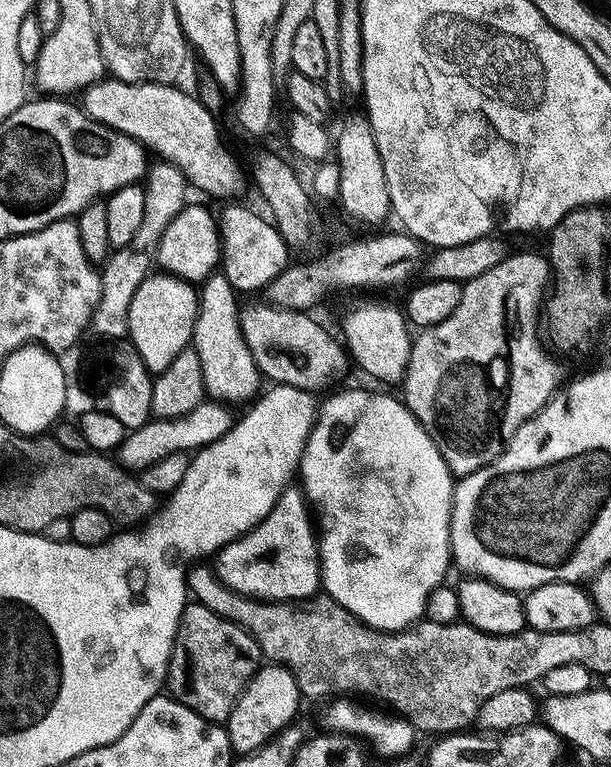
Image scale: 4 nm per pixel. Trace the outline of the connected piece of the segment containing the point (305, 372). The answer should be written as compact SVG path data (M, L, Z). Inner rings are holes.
M267 302L252 304L240 314L241 329L246 345L254 356L260 375L273 385L288 384L303 392L319 393L319 388L328 388L339 376L344 376L350 366L347 347L335 340L314 318L305 312L276 308Z

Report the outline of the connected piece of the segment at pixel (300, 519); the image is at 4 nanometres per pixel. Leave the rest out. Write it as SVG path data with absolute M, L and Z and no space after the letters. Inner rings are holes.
M299 487L288 488L282 498L270 510L270 514L252 532L240 540L228 544L215 557L214 569L219 580L238 595L260 601L302 601L321 595L322 573L320 571L320 542L318 528L314 523L314 512L310 501Z

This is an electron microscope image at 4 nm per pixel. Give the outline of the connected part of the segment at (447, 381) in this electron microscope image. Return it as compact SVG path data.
M524 252L521 256L509 255L501 265L495 266L494 270L489 270L481 277L474 278L473 281L464 284L462 303L458 305L458 310L454 310L454 314L450 314L450 318L446 318L446 322L442 322L442 326L423 329L415 337L408 372L402 381L402 389L404 388L402 400L408 405L408 409L416 415L416 419L423 424L430 434L430 438L436 442L442 458L446 458L446 464L448 469L452 471L453 477L463 478L493 464L504 453L505 448L514 438L514 434L518 434L518 430L522 426L526 426L528 420L533 420L565 383L564 372L560 369L559 362L555 360L557 357L555 355L548 356L547 350L544 349L544 346L546 347L545 341L540 341L540 334L542 338L542 305L546 300L544 283L547 280L549 283L553 276L552 265L549 264L547 255L539 256L536 252Z

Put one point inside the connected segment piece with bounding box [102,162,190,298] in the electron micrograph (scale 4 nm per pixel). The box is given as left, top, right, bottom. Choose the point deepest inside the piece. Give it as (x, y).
(166, 189)

